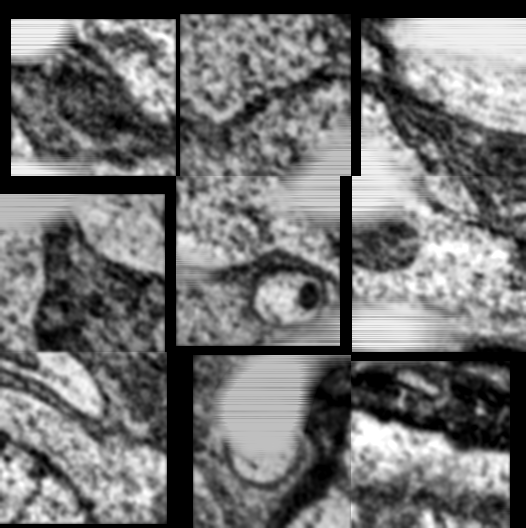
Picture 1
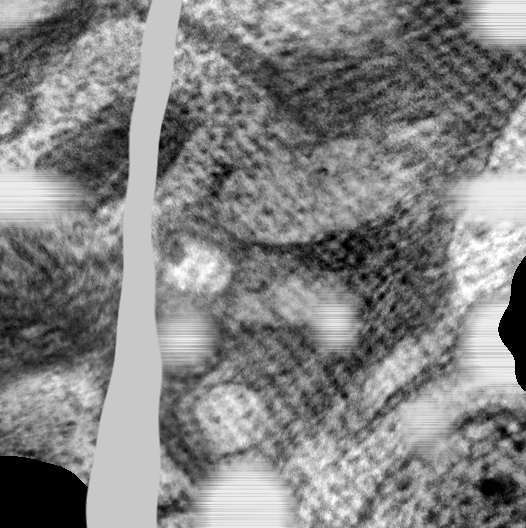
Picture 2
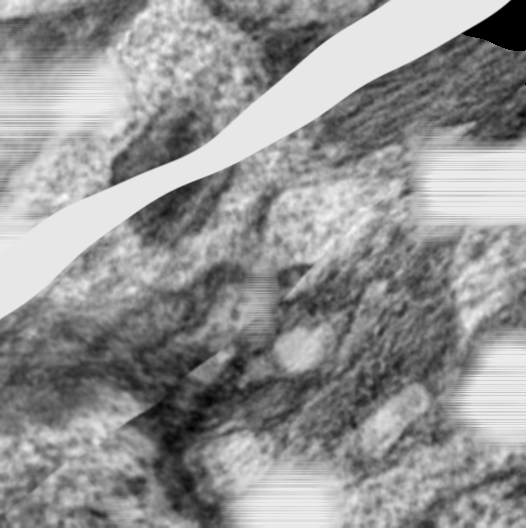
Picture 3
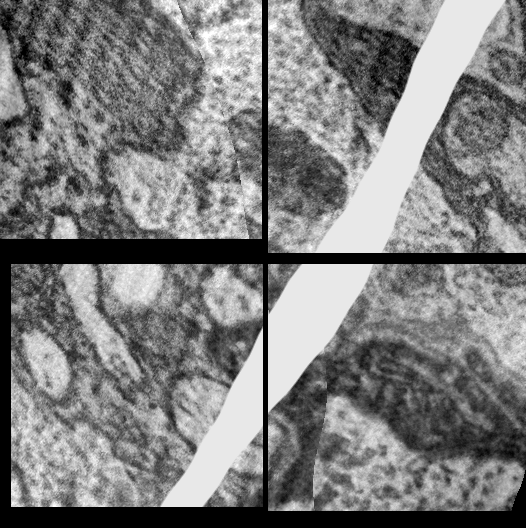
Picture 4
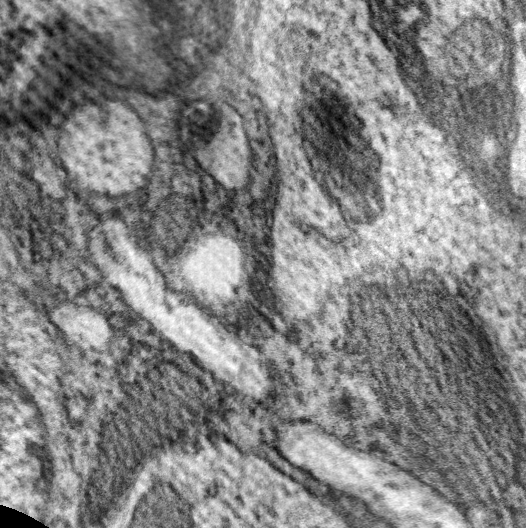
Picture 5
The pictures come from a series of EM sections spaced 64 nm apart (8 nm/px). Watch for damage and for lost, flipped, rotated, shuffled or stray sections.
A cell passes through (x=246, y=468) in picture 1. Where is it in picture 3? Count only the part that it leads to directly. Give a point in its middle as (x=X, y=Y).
(x=235, y=462)

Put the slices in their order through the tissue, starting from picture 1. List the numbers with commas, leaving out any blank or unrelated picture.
1, 2, 3, 4, 5

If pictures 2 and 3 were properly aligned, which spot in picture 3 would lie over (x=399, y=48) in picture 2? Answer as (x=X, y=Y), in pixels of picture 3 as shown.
(x=444, y=65)

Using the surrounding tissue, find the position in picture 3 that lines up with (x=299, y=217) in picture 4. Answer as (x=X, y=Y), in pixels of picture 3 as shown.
(x=157, y=256)

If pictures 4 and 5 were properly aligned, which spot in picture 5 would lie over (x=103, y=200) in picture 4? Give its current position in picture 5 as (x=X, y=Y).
(x=278, y=335)

